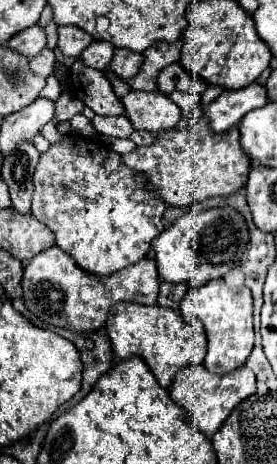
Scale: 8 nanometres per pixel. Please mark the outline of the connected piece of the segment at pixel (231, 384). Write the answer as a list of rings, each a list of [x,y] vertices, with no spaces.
[[[197,364],[197,366],[181,368],[175,374],[175,380],[169,388],[169,394],[171,394],[171,398],[175,398],[175,402],[179,406],[187,408],[189,416],[197,422],[199,430],[207,438],[211,438],[219,430],[219,426],[225,422],[225,418],[231,414],[231,410],[241,400],[245,400],[247,396],[251,396],[255,392],[255,384],[257,384],[255,372],[249,370],[247,366],[241,366],[233,372],[227,372],[227,374],[219,376],[219,374],[211,374],[203,364]]]

